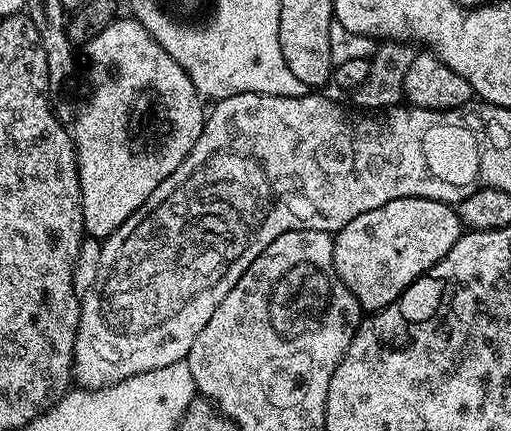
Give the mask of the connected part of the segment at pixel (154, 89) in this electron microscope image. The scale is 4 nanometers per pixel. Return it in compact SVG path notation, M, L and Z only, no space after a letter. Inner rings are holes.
M133 16L119 17L100 36L86 43L85 53L92 53L99 61L98 75L89 72L88 82L98 82L93 90L96 94L94 114L98 114L98 126L94 122L82 122L82 130L94 130L94 134L72 134L74 152L78 160L78 183L82 193L82 229L91 238L105 240L109 234L116 232L156 188L192 152L196 140L200 140L202 126L206 122L206 114L202 105L204 99L198 93L192 80L187 76L185 69L144 32L141 24ZM118 71L118 78L109 78L107 72Z

